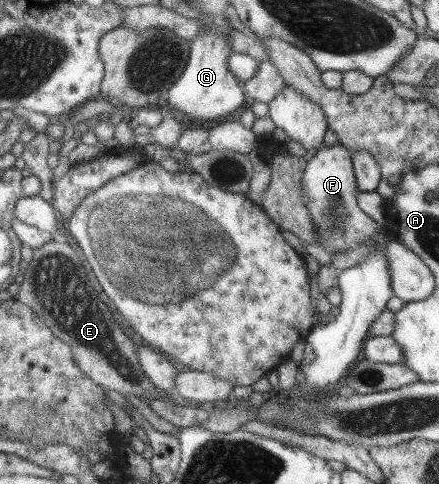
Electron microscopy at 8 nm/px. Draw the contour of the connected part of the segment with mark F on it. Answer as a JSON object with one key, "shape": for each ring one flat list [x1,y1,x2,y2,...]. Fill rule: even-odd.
{"shape":[[339,144,321,147,306,162,300,179,300,189,305,196,305,208,314,229,314,237,316,237,315,244,321,245,331,257,359,246,374,233,381,232,386,237,383,225,375,223,357,207,358,189,352,170,351,154,351,151]]}

